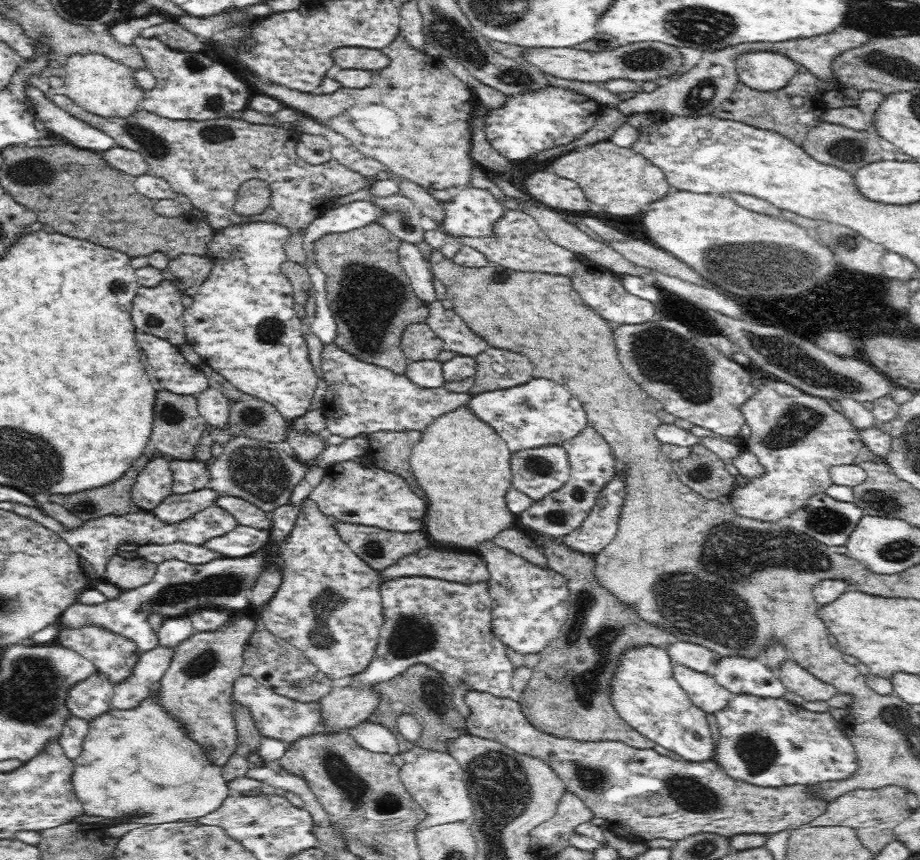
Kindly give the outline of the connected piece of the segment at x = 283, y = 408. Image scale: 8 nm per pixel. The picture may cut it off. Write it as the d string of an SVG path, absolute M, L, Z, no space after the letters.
M272 221L229 225L214 232L214 240L206 246L210 248L208 256L213 262L212 272L200 285L192 306L184 309L183 315L187 343L204 362L242 392L273 404L287 420L308 414L318 384L302 333L302 318L294 311L292 283L280 270L280 264L286 260L284 245L290 236L291 229Z

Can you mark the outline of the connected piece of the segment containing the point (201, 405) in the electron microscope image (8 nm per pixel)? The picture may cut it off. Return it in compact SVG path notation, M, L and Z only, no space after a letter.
M209 386L196 395L197 410L205 418L208 426L223 430L228 422L230 403L221 390Z

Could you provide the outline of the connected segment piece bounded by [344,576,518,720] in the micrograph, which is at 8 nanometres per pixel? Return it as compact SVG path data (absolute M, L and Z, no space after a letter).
M408 576L385 581L380 586L383 602L384 624L380 629L375 656L358 675L348 676L344 684L362 688L374 687L379 683L402 675L412 664L422 663L438 671L447 686L453 691L452 701L459 713L466 720L469 706L464 696L468 691L488 692L498 698L517 698L518 693L512 689L512 672L514 664L506 655L506 648L492 632L493 600L489 595L489 586L484 582L462 584L426 576Z

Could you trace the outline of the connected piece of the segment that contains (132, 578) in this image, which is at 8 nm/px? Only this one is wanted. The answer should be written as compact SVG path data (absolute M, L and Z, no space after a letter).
M124 555L114 556L107 562L105 579L120 590L132 590L149 584L158 572L158 565L138 557L127 559Z

